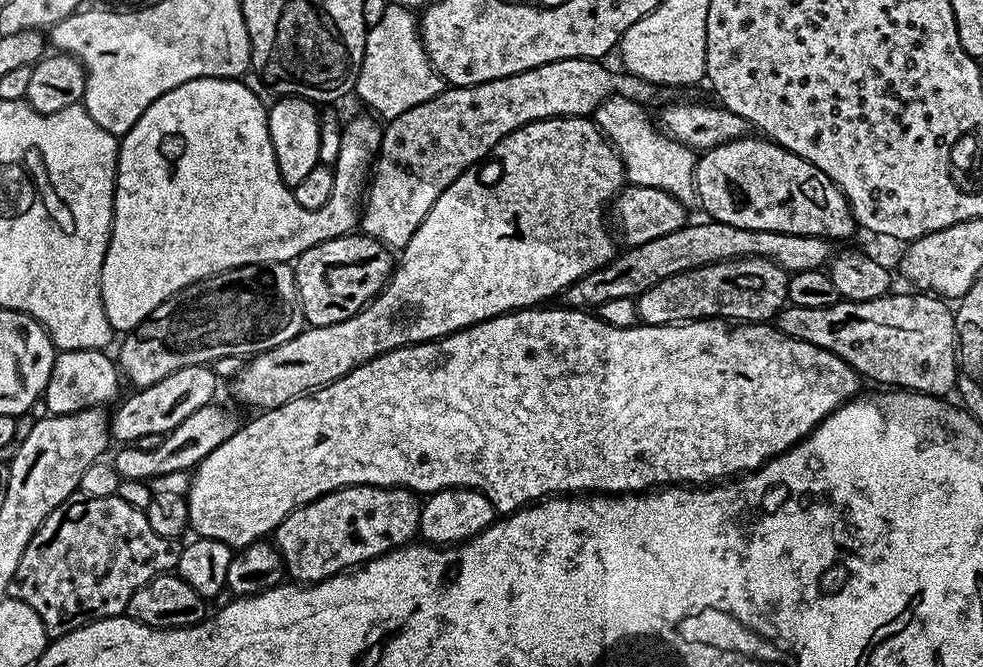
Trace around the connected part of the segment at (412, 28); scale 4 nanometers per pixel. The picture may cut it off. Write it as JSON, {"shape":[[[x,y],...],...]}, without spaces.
{"shape":[[[389,2],[382,22],[371,25],[366,34],[355,95],[360,95],[361,102],[368,107],[365,109],[387,122],[398,118],[398,114],[406,114],[406,110],[414,110],[414,106],[422,106],[422,102],[430,102],[445,87],[445,80],[434,70],[420,40],[420,25],[413,9],[405,8],[400,2]]]}

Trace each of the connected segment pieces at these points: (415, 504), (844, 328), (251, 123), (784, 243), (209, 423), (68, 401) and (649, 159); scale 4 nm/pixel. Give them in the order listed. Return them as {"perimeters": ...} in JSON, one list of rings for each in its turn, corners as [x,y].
{"perimeters":[[[[350,484],[328,492],[309,504],[296,508],[276,527],[274,543],[284,559],[287,575],[301,584],[316,584],[340,572],[355,569],[369,560],[386,556],[393,548],[402,548],[417,539],[420,530],[421,497],[408,488],[379,488],[373,484]]],[[[889,294],[882,298],[874,298],[870,302],[854,302],[853,300],[840,300],[830,306],[822,306],[822,310],[813,310],[806,306],[788,306],[779,313],[778,327],[781,332],[786,333],[790,338],[798,338],[802,342],[810,342],[822,350],[830,350],[830,354],[838,354],[842,362],[846,362],[865,381],[873,380],[880,386],[891,386],[896,390],[907,390],[909,392],[925,392],[928,396],[947,397],[948,391],[955,389],[958,384],[958,369],[956,367],[956,357],[958,355],[958,345],[956,343],[956,317],[953,309],[941,297],[931,294],[912,294],[916,296],[895,296]]],[[[203,76],[190,82],[182,82],[174,90],[162,94],[150,107],[144,111],[142,118],[134,122],[129,132],[125,132],[120,140],[120,157],[116,167],[116,193],[114,194],[114,210],[112,211],[112,233],[106,250],[106,258],[102,262],[102,274],[100,275],[100,293],[102,294],[102,306],[106,310],[106,318],[110,322],[113,333],[127,334],[137,328],[147,316],[162,302],[166,302],[174,294],[178,294],[186,286],[190,286],[199,280],[210,278],[219,272],[225,272],[231,268],[241,268],[251,264],[287,264],[295,262],[303,251],[327,239],[338,238],[351,233],[360,223],[362,205],[366,199],[366,189],[370,183],[370,173],[374,167],[374,161],[380,153],[380,143],[384,137],[384,129],[381,121],[375,115],[356,116],[352,121],[344,124],[344,149],[340,152],[338,161],[338,190],[332,193],[330,202],[318,210],[306,210],[306,206],[298,206],[294,198],[292,188],[284,181],[278,170],[278,162],[274,158],[274,146],[270,142],[270,130],[268,129],[268,109],[262,106],[262,102],[255,94],[245,86],[243,79],[225,78],[223,76]]],[[[711,218],[705,221],[705,224],[685,223],[684,227],[674,230],[674,234],[654,238],[654,242],[642,242],[642,246],[625,247],[623,251],[613,256],[609,264],[586,274],[578,282],[564,289],[563,303],[570,308],[592,310],[602,302],[610,302],[614,298],[640,296],[646,290],[650,290],[650,286],[658,286],[662,278],[670,278],[686,270],[718,262],[740,260],[744,256],[760,256],[764,260],[774,260],[779,268],[789,274],[815,268],[823,269],[830,259],[829,241],[822,236],[755,232],[749,228],[730,226],[726,222],[718,222]]],[[[211,402],[201,409],[195,410],[184,422],[164,434],[162,443],[155,450],[142,450],[135,446],[121,447],[121,452],[116,456],[116,472],[120,480],[141,480],[151,482],[162,474],[175,472],[188,472],[195,469],[206,458],[206,454],[218,450],[226,438],[235,434],[242,423],[228,408],[223,408],[219,402]]],[[[66,350],[57,351],[56,361],[50,370],[50,378],[44,387],[42,404],[53,416],[65,416],[81,412],[87,408],[99,408],[107,405],[107,400],[119,390],[122,376],[118,371],[115,359],[108,357],[107,351],[94,350]]],[[[618,94],[608,96],[602,101],[594,111],[592,119],[619,154],[624,166],[625,179],[629,183],[666,190],[672,197],[678,198],[681,204],[694,204],[697,201],[695,172],[698,159],[695,151],[685,144],[678,143],[653,121],[651,123],[645,112],[647,111],[643,105]]]]}

